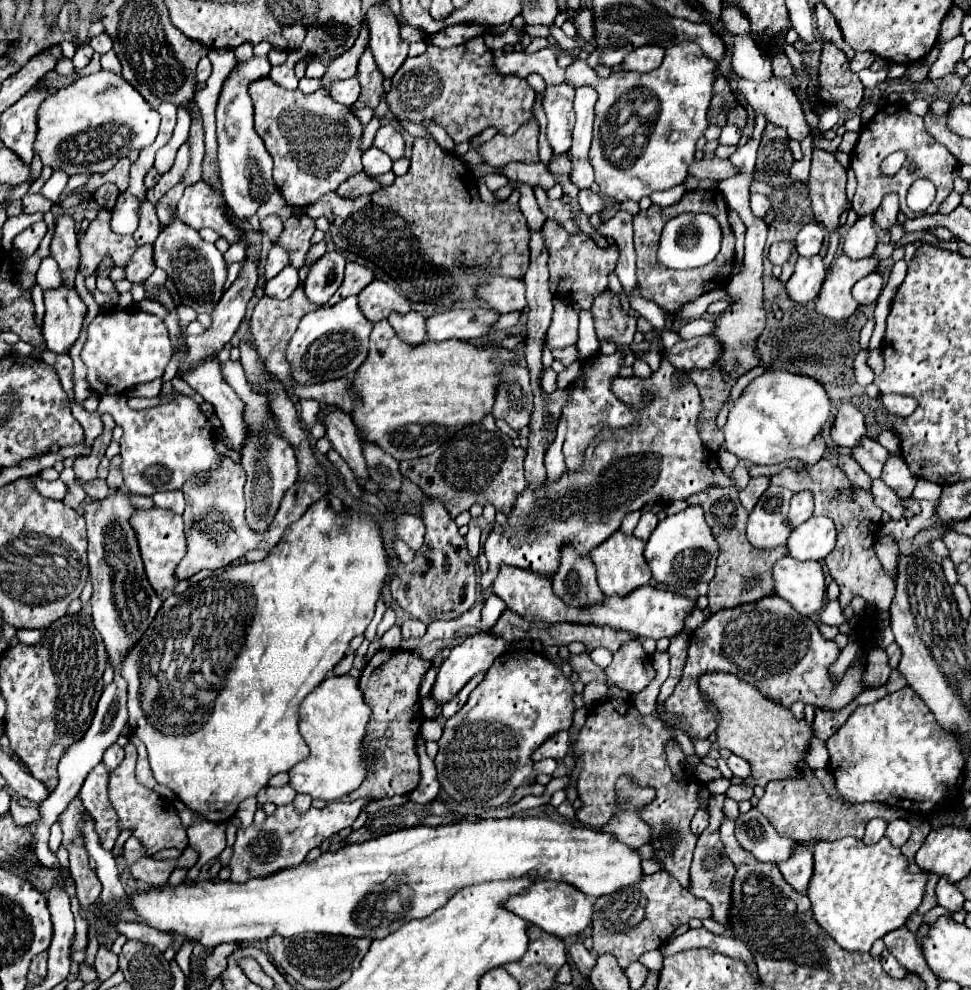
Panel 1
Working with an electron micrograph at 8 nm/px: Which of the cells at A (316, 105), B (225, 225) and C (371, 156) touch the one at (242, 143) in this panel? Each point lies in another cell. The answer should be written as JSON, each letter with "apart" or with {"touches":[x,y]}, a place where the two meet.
{"A":{"touches":[256,130]},"B":{"touches":[225,205]},"C":"apart"}

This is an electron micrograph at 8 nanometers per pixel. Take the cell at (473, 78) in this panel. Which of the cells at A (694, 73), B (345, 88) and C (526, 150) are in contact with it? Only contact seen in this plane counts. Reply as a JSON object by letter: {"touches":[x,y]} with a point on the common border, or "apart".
{"A":{"touches":[505,74]},"B":"apart","C":{"touches":[517,129]}}

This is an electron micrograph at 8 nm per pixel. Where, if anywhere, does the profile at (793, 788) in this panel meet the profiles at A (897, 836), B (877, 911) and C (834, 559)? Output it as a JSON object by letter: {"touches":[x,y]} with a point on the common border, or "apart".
{"A":{"touches":[896,819]},"B":{"touches":[842,838]},"C":"apart"}

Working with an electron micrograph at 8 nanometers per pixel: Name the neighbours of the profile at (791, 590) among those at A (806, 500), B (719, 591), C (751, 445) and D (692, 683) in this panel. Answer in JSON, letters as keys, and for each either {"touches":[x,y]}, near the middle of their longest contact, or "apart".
{"A":"apart","B":{"touches":[772,573]},"C":"apart","D":{"touches":[792,606]}}

